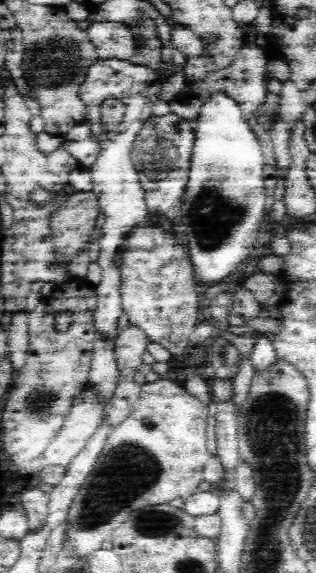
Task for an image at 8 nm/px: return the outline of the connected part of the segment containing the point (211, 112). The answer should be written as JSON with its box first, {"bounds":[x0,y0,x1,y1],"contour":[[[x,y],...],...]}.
{"bounds":[180,94,264,292],"contour":[[[214,94],[198,116],[196,144],[186,194],[180,202],[180,228],[186,234],[190,260],[200,292],[220,284],[260,246],[264,218],[264,154],[248,126],[248,114],[226,94]]]}

